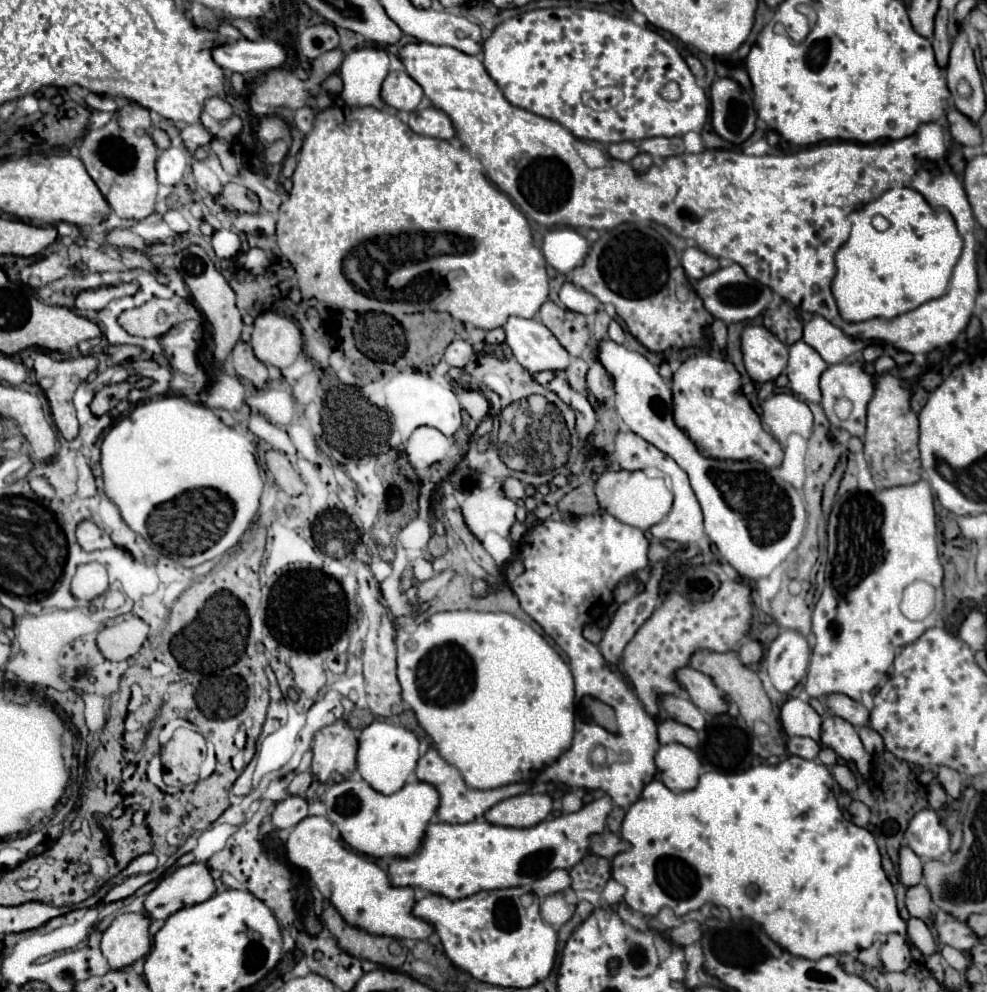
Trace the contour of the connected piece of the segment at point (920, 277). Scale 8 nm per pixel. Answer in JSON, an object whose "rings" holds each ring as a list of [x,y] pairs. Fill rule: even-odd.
{"rings":[[[904,186],[888,190],[868,204],[850,214],[850,238],[836,252],[832,294],[836,298],[840,316],[846,322],[894,318],[918,308],[928,300],[940,298],[962,252],[962,238],[952,216],[946,210],[928,206],[924,196],[916,190]],[[868,204],[910,204],[910,214],[890,206],[890,210],[886,210],[890,228],[876,232],[872,226],[872,212],[866,212]]]}

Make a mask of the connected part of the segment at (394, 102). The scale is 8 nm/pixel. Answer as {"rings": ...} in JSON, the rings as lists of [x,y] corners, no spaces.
{"rings":[[[406,70],[390,72],[382,84],[382,100],[396,110],[414,110],[424,96],[422,86]]]}

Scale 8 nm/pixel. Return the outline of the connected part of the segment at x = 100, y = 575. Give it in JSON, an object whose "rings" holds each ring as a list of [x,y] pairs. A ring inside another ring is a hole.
{"rings":[[[88,562],[78,566],[72,578],[72,594],[78,600],[94,600],[108,590],[108,574],[106,568],[98,562]]]}

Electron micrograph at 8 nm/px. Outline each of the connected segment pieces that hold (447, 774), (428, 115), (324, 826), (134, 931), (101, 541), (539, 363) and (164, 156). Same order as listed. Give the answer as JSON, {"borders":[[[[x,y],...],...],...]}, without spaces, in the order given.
{"borders":[[[[434,746],[418,760],[416,776],[418,776],[418,780],[432,784],[440,792],[438,818],[442,822],[472,822],[472,820],[484,816],[484,812],[490,810],[494,804],[498,804],[500,800],[516,796],[516,794],[524,794],[532,788],[532,782],[516,782],[516,784],[508,784],[508,786],[500,786],[500,788],[492,788],[492,790],[472,790],[466,786],[462,774],[454,766],[444,762],[444,758],[440,758],[440,754]]],[[[436,108],[412,112],[408,126],[416,134],[424,134],[424,136],[440,138],[440,140],[452,140],[456,136],[456,130],[454,130],[448,114],[444,114],[442,110],[436,110]]],[[[306,816],[300,824],[296,824],[286,842],[286,854],[296,868],[308,872],[310,880],[336,906],[350,926],[360,926],[370,934],[412,940],[426,940],[434,932],[430,922],[412,914],[416,904],[414,890],[410,886],[392,886],[388,874],[380,866],[344,848],[342,842],[334,838],[332,824],[326,818]]],[[[120,914],[104,932],[100,948],[112,970],[124,970],[150,952],[150,918],[146,914]]],[[[84,520],[78,524],[76,528],[76,540],[78,544],[86,550],[86,552],[92,552],[92,550],[100,550],[100,548],[112,548],[112,540],[108,538],[108,534],[104,534],[104,530],[100,530],[94,522],[90,520]]],[[[512,316],[504,324],[504,332],[516,360],[532,374],[542,370],[566,372],[572,362],[572,356],[542,322]]],[[[170,146],[168,150],[162,150],[156,162],[156,172],[158,172],[158,182],[166,186],[174,186],[180,182],[186,170],[186,156],[180,148]]]]}

